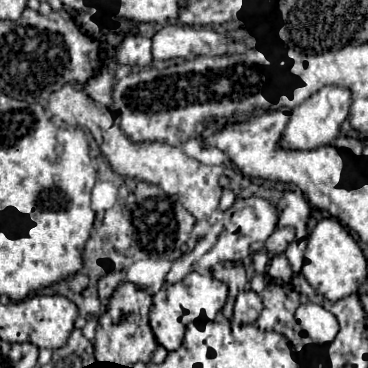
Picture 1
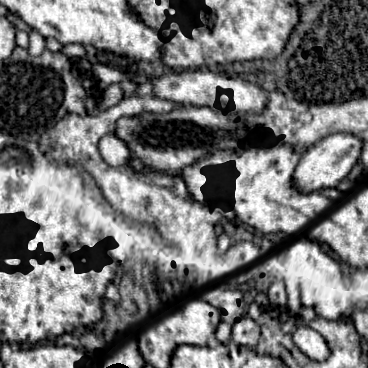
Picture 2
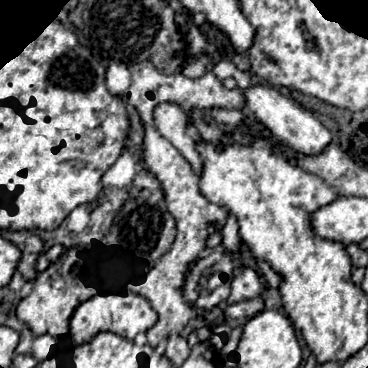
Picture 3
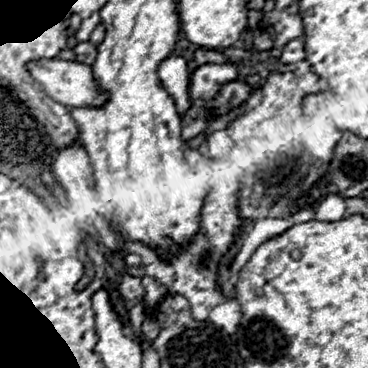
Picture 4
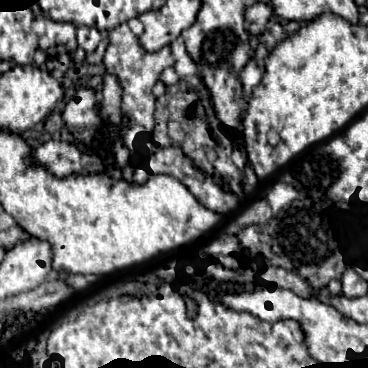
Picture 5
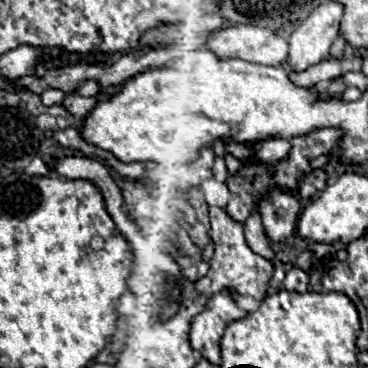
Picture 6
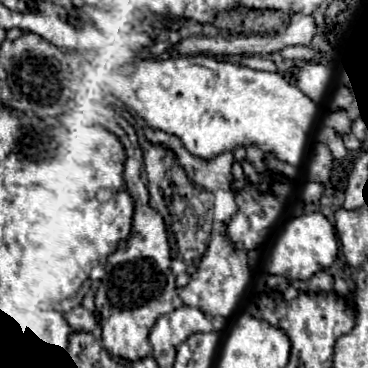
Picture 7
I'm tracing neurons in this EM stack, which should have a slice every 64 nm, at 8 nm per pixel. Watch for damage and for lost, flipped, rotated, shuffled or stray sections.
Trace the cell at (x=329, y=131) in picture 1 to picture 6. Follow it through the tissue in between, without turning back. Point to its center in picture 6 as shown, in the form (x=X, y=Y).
(x=309, y=44)

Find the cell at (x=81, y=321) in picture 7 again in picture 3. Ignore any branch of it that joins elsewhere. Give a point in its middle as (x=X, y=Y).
(x=51, y=257)

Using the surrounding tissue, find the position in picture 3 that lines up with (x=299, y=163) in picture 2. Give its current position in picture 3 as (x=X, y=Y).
(x=317, y=207)

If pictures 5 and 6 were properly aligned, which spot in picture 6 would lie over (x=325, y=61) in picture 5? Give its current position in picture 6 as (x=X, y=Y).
(x=60, y=333)

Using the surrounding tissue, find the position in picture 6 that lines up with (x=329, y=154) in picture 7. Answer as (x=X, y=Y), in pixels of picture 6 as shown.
(x=339, y=113)

